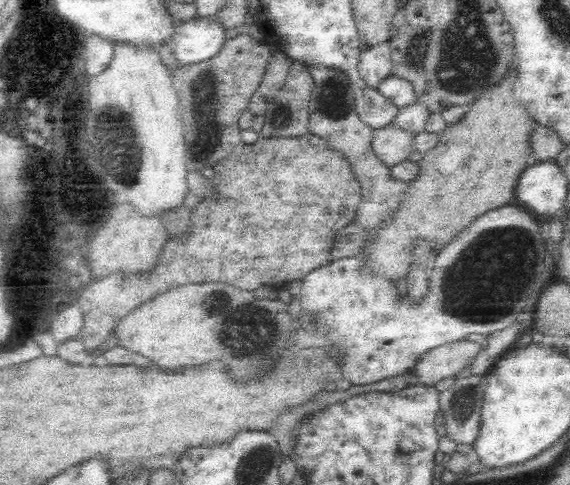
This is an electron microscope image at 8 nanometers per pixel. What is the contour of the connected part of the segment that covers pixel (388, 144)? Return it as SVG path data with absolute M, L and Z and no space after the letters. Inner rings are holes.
M390 122L383 128L374 129L372 148L375 155L390 167L407 160L415 150L418 132L405 129L399 123Z

